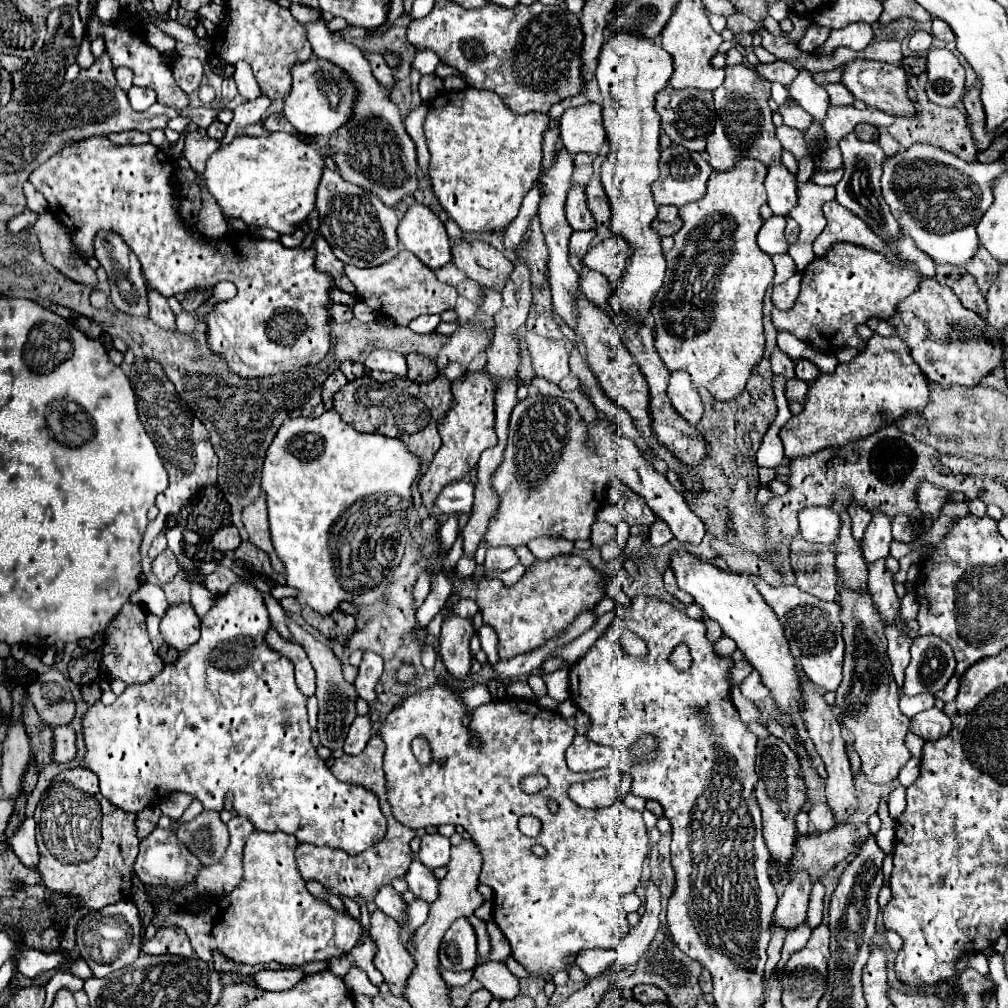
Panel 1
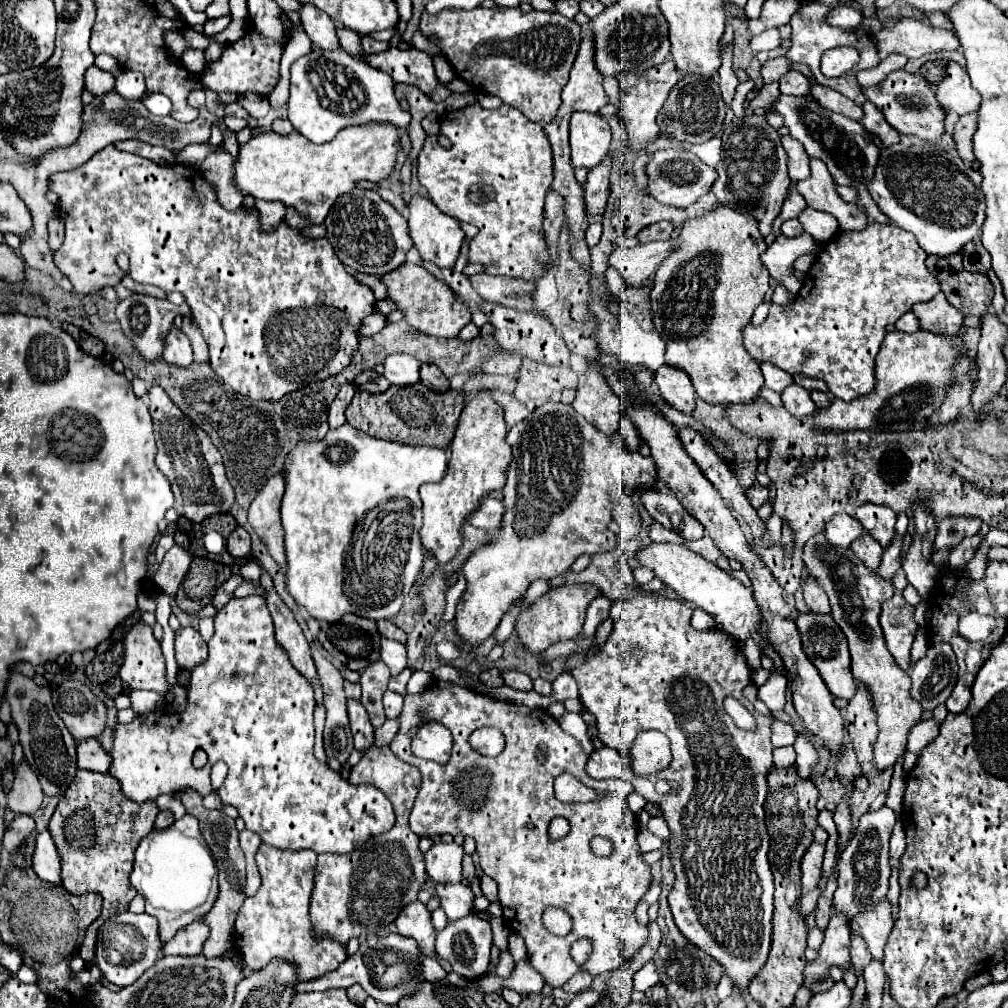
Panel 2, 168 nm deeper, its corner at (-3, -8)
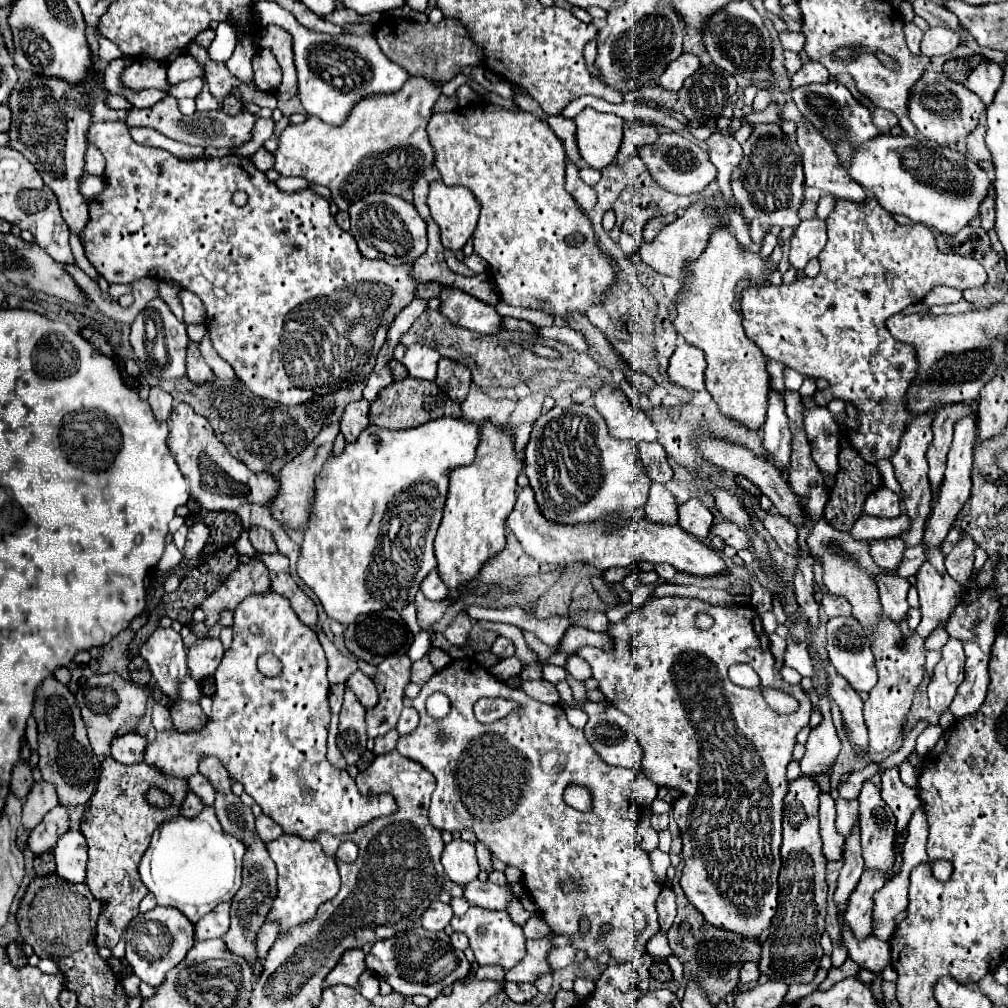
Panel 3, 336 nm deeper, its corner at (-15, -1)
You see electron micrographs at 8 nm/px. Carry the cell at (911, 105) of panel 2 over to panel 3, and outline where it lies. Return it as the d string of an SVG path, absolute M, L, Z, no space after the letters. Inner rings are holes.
M928 71L912 89L912 101L908 103L908 117L916 125L916 129L930 141L936 141L938 145L952 145L960 139L968 137L980 123L982 113L986 111L986 105L980 101L978 95L974 95L964 85L948 79L944 73Z

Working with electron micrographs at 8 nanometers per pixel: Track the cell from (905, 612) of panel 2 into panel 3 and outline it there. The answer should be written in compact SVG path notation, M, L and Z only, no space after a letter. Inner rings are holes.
M878 573L874 577L874 581L876 581L878 593L880 593L880 603L882 603L884 613L894 623L898 623L900 619L906 619L906 611L910 609L910 605L906 601L906 595L910 589L908 579L902 579L902 577L896 577L890 573Z

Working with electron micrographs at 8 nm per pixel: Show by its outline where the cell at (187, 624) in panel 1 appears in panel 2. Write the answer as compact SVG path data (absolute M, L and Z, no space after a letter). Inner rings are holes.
M180 628L176 632L174 646L176 646L178 666L186 670L192 670L196 664L200 664L200 660L204 660L208 652L206 642L200 638L198 630L194 628Z

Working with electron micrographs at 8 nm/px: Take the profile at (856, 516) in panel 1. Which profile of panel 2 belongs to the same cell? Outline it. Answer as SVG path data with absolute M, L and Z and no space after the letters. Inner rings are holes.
M862 534L858 540L852 542L850 550L870 568L874 570L878 564L880 564L880 558L882 558L882 546L870 536L870 534Z

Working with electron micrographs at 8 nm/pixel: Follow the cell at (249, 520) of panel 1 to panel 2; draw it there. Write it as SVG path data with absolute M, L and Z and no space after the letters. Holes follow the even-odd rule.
M280 474L256 494L248 510L248 524L254 528L258 538L266 544L270 556L278 562L280 568L286 566L284 556L284 530L280 524L280 500L284 494L284 480Z

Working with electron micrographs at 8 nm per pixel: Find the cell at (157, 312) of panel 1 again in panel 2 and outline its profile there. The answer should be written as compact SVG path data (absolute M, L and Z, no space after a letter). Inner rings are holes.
M172 326L166 334L162 358L168 360L170 364L176 364L176 366L192 364L192 360L194 360L192 358L192 346L190 346L186 334L178 326Z

